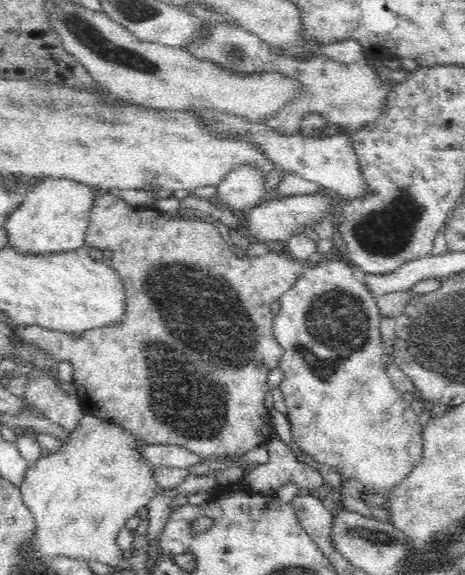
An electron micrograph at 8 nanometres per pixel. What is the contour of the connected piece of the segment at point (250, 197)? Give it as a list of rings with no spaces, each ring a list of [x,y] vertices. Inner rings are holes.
[[[240,164],[217,184],[216,194],[211,200],[242,214],[243,209],[256,207],[271,196],[264,187],[266,177],[257,166]]]

